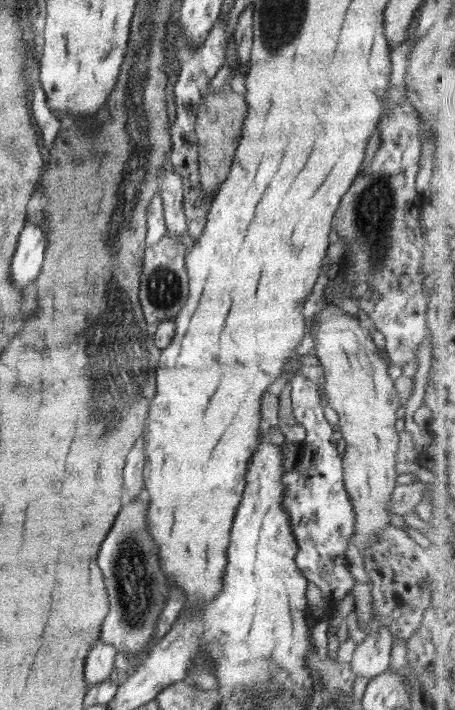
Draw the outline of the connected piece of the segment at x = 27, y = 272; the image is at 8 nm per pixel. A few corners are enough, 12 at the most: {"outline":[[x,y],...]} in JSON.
{"outline":[[25,223],[11,264],[18,288],[40,274],[47,243]]}

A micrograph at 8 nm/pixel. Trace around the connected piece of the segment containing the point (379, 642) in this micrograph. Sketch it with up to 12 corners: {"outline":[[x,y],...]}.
{"outline":[[378,627],[357,644],[351,669],[374,677],[389,668],[392,633]]}

